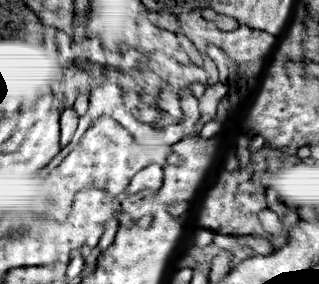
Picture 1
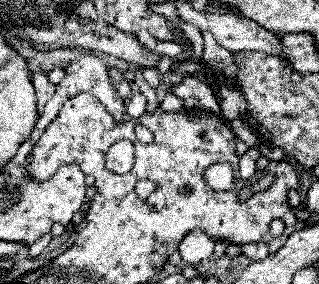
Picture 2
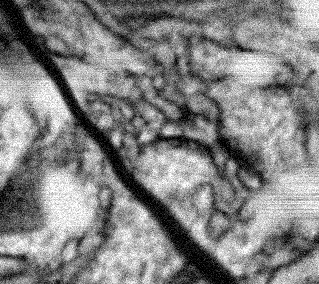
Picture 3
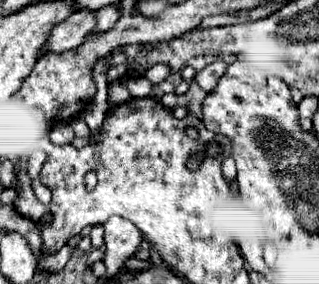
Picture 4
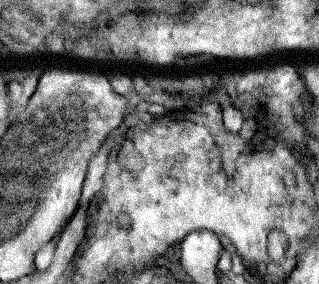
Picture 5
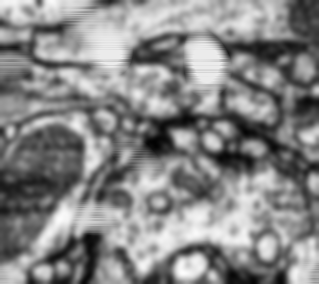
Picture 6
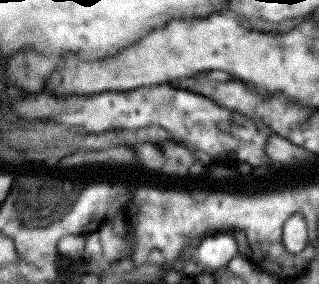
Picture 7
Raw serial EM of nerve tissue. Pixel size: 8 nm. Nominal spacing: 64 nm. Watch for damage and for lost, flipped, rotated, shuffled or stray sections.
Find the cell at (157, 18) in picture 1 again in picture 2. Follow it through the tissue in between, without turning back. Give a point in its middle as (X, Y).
(167, 9)

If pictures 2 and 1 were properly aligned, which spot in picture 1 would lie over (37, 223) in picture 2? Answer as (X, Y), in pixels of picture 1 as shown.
(67, 249)

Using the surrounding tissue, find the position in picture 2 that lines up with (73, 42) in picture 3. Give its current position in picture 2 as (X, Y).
(104, 7)

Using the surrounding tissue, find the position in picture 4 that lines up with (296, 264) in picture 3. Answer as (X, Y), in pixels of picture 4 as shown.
(23, 215)

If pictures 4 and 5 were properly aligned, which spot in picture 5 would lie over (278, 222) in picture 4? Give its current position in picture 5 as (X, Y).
(35, 234)

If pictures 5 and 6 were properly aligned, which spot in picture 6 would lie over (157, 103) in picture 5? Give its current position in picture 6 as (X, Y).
(135, 133)

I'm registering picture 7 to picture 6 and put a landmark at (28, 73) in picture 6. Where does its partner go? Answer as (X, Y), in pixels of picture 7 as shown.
(67, 108)

